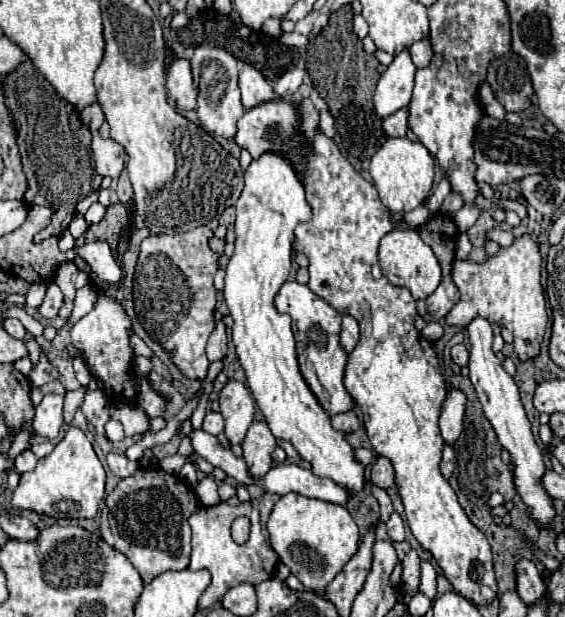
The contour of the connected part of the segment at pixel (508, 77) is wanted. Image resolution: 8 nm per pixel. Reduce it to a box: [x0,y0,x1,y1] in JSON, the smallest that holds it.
[487,52,533,112]

